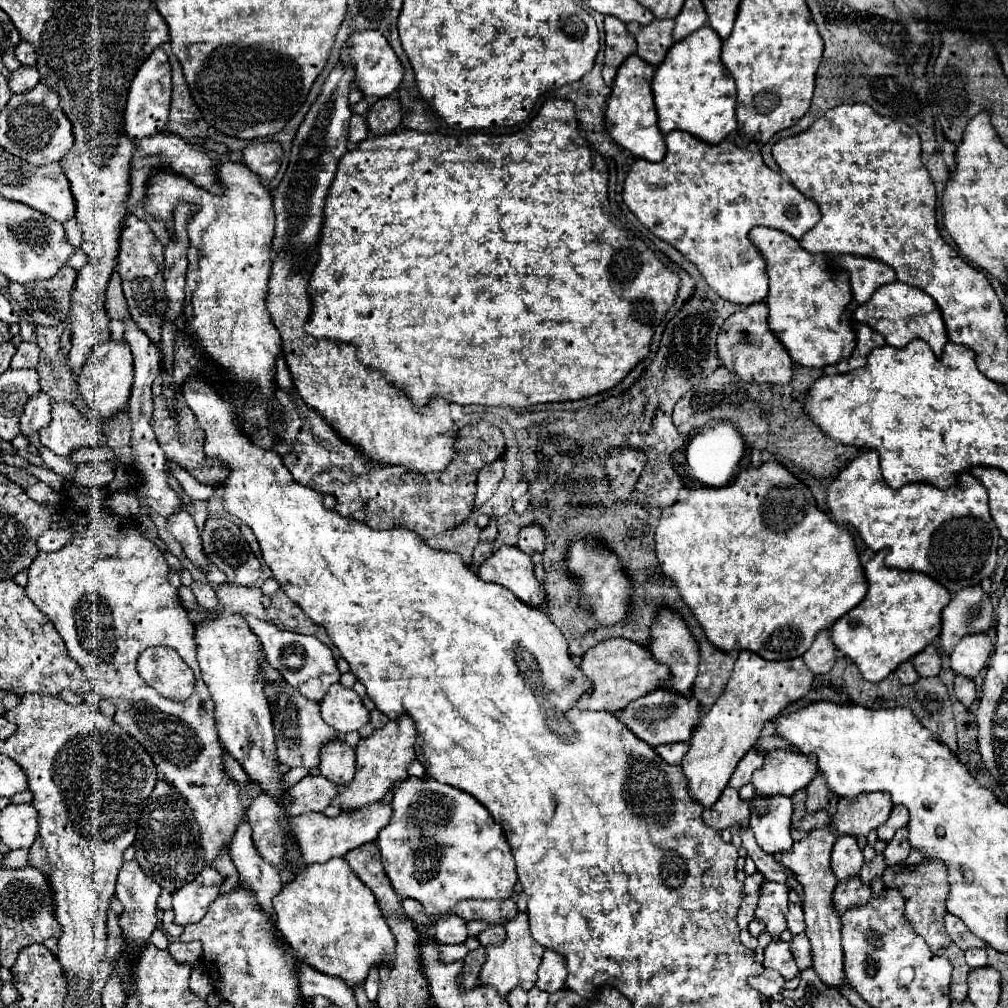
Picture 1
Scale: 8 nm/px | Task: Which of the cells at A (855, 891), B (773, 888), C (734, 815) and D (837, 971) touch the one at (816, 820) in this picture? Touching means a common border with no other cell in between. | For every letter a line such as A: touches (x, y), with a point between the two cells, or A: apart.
A: apart
B: apart
C: apart
D: touches (818, 827)

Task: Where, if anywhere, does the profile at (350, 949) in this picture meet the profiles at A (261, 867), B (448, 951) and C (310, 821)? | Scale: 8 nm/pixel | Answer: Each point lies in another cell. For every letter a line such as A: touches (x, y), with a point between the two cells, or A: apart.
A: touches (273, 899)
B: apart
C: touches (323, 862)

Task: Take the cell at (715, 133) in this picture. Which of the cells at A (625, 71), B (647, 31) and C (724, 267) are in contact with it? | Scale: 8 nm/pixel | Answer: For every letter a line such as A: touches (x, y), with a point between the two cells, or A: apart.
A: touches (655, 104)
B: touches (665, 56)
C: touches (697, 138)

